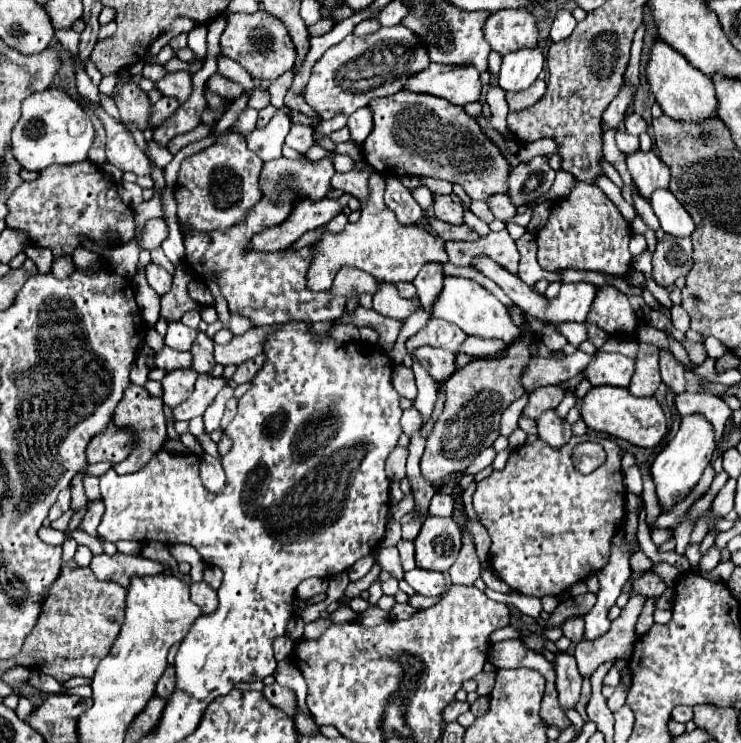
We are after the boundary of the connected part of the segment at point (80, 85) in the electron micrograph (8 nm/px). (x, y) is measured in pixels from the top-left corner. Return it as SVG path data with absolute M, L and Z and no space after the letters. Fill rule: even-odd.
M81 69L79 73L75 73L75 79L77 79L77 91L81 93L81 97L89 97L91 103L95 103L95 105L101 107L101 93L99 93L97 85L91 83L89 75Z

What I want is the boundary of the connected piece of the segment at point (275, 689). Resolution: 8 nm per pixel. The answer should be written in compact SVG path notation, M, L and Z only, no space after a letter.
M267 685L267 687L263 689L263 693L265 693L265 697L267 697L277 709L285 711L291 719L295 719L293 715L295 715L295 709L297 709L297 697L295 697L295 693L293 693L291 689L281 687L281 685Z

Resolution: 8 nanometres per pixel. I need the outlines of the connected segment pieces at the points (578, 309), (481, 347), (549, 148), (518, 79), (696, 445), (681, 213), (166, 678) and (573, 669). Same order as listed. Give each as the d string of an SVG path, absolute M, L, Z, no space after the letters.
M481 257L481 261L475 261L473 267L475 267L477 271L481 271L485 277L493 279L493 281L513 299L513 303L523 309L525 315L531 315L531 317L539 319L541 323L553 325L553 327L559 327L561 323L567 323L567 321L571 321L571 323L585 323L587 313L589 313L589 307L591 307L593 297L595 297L595 291L597 291L597 289L595 289L593 285L589 285L589 283L563 283L559 295L553 297L553 299L547 299L547 297L537 295L537 293L535 293L527 283L523 283L517 275L509 275L505 269L501 269L499 265L493 265L493 261L489 261L489 259L485 259L485 257Z
M467 337L467 341L461 345L461 353L471 356L494 355L505 347L499 339L477 339Z
M541 139L535 143L523 145L519 149L519 161L525 161L527 157L535 157L535 155L551 155L551 153L557 153L557 149L559 145L553 139Z
M521 49L505 55L499 73L499 87L513 93L527 89L539 77L543 63L545 59L541 49Z
M701 415L683 417L677 435L663 447L663 451L655 457L651 465L651 477L655 483L657 503L661 511L673 509L691 493L691 489L699 483L705 467L709 465L713 449L715 449L715 437L713 437L711 423Z
M659 189L651 197L651 207L661 223L661 229L671 237L691 237L695 223L683 205L673 197L671 191Z
M169 665L161 681L157 683L157 697L161 697L167 703L169 697L173 695L173 689L175 689L175 669Z
M559 653L553 665L557 671L557 691L561 707L575 707L581 695L581 673L577 669L575 657L569 657L569 653Z

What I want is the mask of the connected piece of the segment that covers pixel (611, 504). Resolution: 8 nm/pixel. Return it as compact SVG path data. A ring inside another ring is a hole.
M585 433L581 437L571 437L571 441L561 449L549 449L545 441L535 441L533 445L523 445L511 451L507 467L503 471L491 473L487 479L477 483L473 509L481 515L481 523L487 527L491 537L489 563L493 571L517 593L533 597L559 597L573 583L587 579L589 575L601 571L609 561L609 549L613 533L621 527L625 517L625 485L621 473L621 449L615 441L599 435ZM583 441L603 441L607 461L593 473L583 475L573 467L571 451Z

